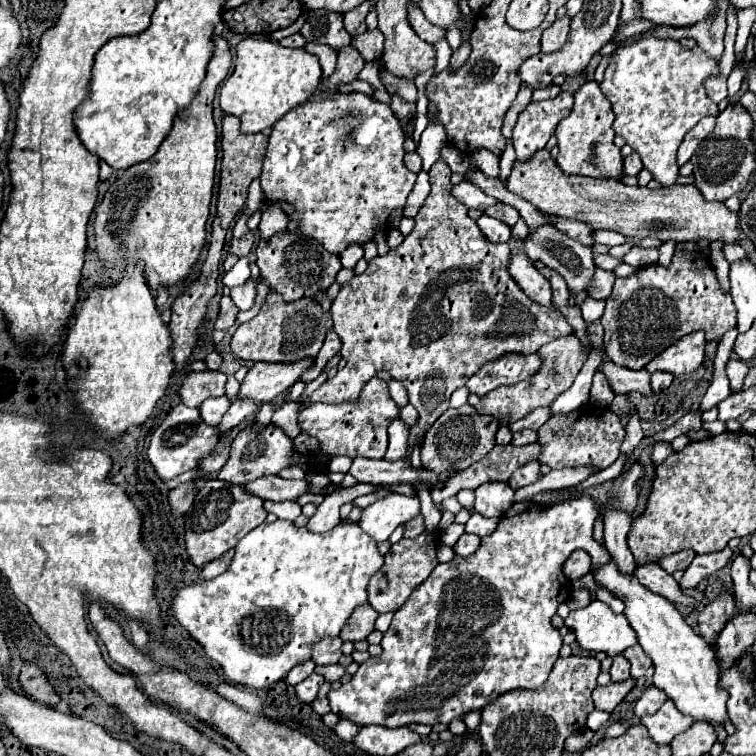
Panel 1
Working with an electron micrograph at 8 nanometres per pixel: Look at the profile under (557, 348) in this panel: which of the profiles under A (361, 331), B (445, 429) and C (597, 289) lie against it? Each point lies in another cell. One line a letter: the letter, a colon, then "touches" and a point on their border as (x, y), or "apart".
A: touches (553, 340)
B: touches (487, 415)
C: apart

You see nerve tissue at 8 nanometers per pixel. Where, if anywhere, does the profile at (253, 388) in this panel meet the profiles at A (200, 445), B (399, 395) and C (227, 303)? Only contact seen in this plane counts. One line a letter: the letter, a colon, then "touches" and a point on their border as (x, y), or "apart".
A: apart
B: apart
C: apart

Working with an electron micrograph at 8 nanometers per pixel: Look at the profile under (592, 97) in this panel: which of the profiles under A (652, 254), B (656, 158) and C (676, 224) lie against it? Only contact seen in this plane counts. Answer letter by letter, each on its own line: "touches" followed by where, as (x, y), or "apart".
A: apart
B: touches (611, 108)
C: touches (583, 175)

